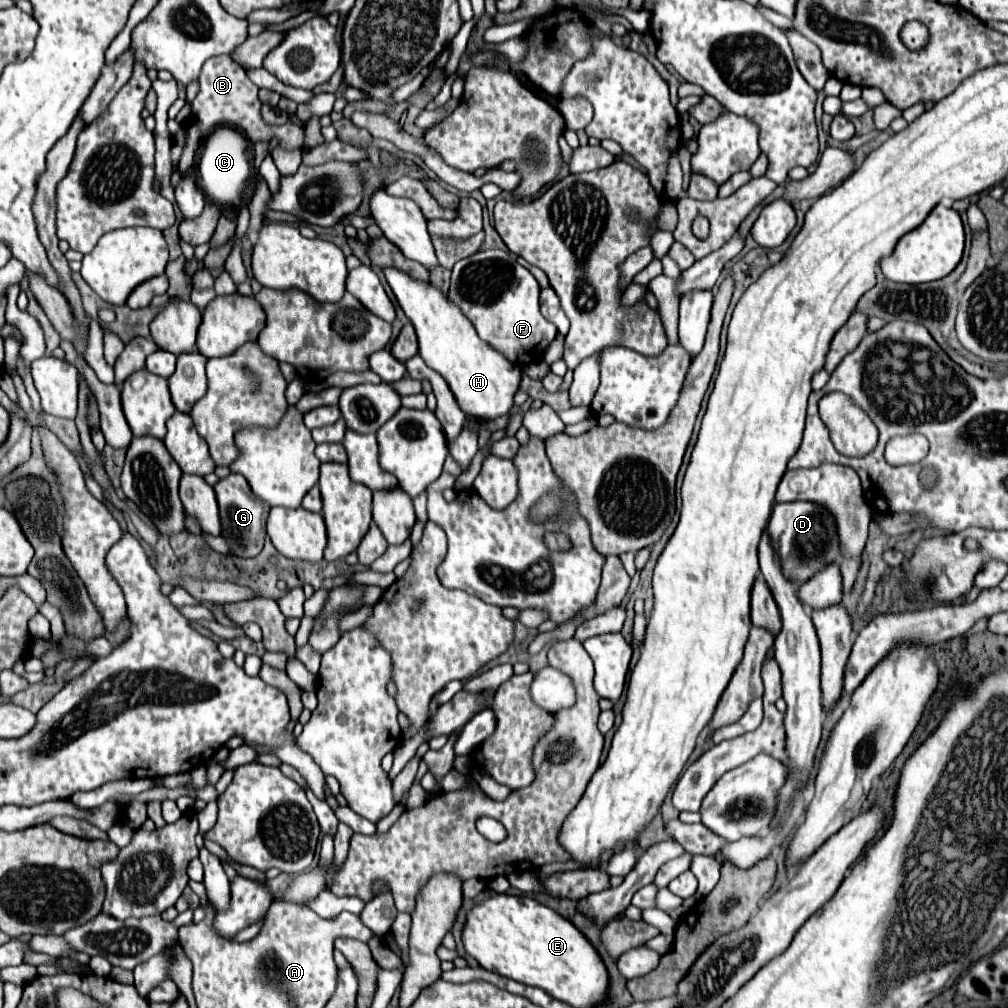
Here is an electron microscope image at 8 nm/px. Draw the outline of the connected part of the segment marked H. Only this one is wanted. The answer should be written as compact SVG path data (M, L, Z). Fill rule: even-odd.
M395 266L383 268L383 274L405 316L415 326L419 338L419 356L427 362L427 366L435 368L447 380L463 412L467 416L479 416L485 420L507 414L513 406L513 394L519 388L521 368L511 364L495 348L491 348L491 344L481 340L471 320L439 286L417 280Z

